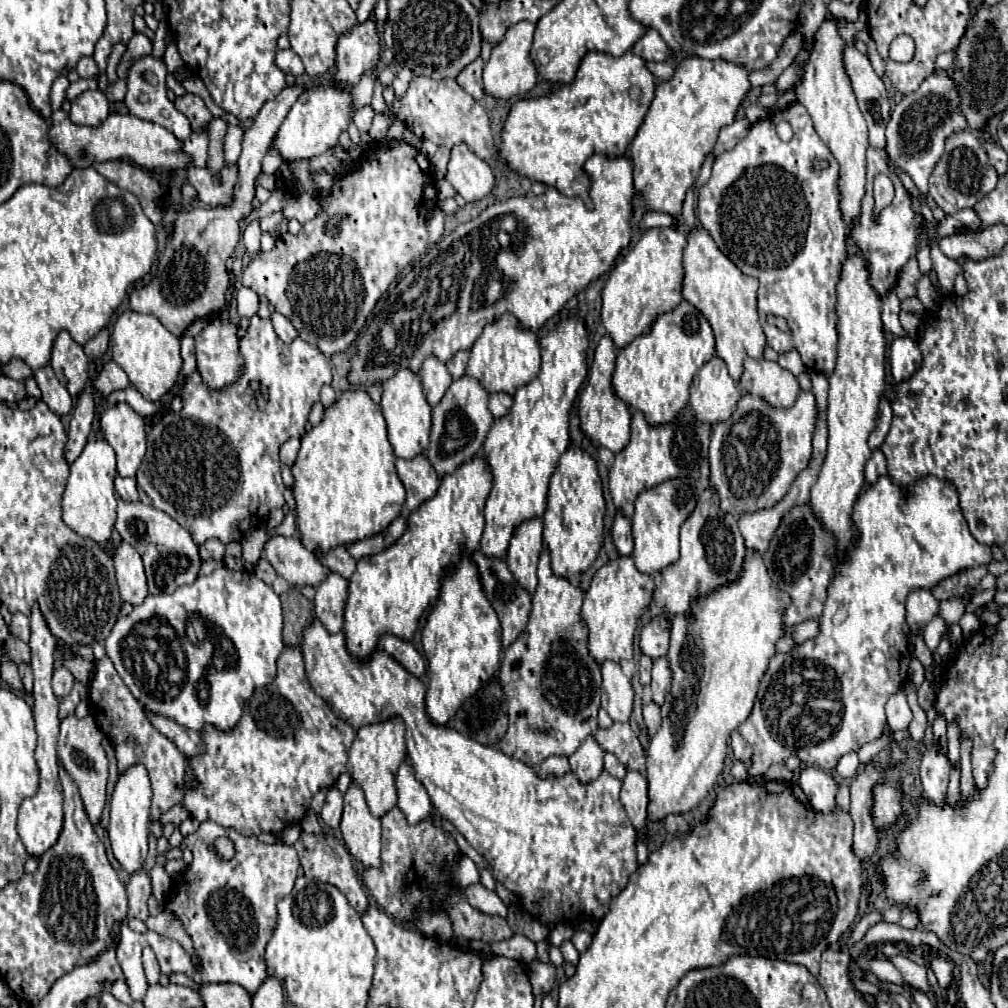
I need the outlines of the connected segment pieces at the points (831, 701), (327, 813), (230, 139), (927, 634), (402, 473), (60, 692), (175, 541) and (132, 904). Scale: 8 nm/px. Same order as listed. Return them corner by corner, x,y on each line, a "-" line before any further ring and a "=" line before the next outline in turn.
888,475
880,477
858,497
852,523
858,537
834,563
824,615
820,615
818,621
820,633
792,647
792,651
776,653
770,659
758,687
754,709
738,727
740,735
754,749
748,769
750,781
764,775
772,763
784,763
790,755
800,757
806,765
832,771
842,755
858,751
864,743
882,737
886,727
886,701
902,689
908,679
908,665
912,659
910,629
906,625
906,597
910,589
932,589
938,581
956,571
978,567
980,563
988,565
992,561
990,545
978,543
968,531
954,485
936,477
918,481
910,497
906,497
906,493
894,485
=
332,787
332,789
328,791
326,803
324,803
322,811
320,811
320,817
322,817
322,821
324,821
328,827
338,829
340,817
342,817
342,793
340,793
336,787
=
228,125
228,133
226,133
226,139
224,139
224,159
226,159
226,165
228,165
228,167
238,161
242,131
244,131
242,127
=
936,615
932,619
932,623
928,623
928,627
924,629
924,643
926,643
926,647
930,651
934,651
938,647
938,643
940,643
942,635
946,633
946,629
948,627
946,627
946,623
944,623
944,619
940,615
=
424,455
410,461
396,459
396,471
406,489
406,507
420,507
424,499
432,499
432,495
436,495
436,487
440,483
=
60,667
60,669
54,671
54,675
52,675
52,689
54,689
54,695
58,699
68,697
70,691
72,691
72,685
74,685
74,677
72,677
72,673
68,669
=
118,497
116,531
120,533
122,541
130,543
142,555
148,577
148,589
152,595
174,593
180,585
194,583
200,569
198,547
192,541
192,535
182,525
178,525
170,515
152,505
144,505
142,501
132,503
=
138,871
126,885
128,891
128,917
136,917
146,921
148,907
146,901
150,899
150,877
146,871

